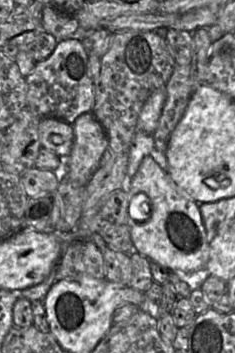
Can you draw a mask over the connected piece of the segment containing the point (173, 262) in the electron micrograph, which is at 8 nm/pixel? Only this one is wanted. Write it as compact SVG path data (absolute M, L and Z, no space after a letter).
M151 155L145 156L143 158L137 172L135 173L135 175L133 177L131 177L131 186L130 186L130 189L129 189L129 192L128 192L128 194L129 194L129 203L130 203L131 198L134 195L138 194L138 193L144 193L151 200L151 215L146 221L142 221L142 222L135 221L129 216L129 206L128 206L128 223L127 223L127 225L130 229L130 235L131 235L131 240L132 240L133 245L134 245L134 249L139 254L148 258L150 261L156 262L159 265L168 268L170 271L175 271L175 272L178 272L178 273L188 275L190 273L197 272L201 269L205 269L205 266L206 266L206 263L207 263L207 260L208 260L208 257L209 257L210 244L207 240L207 234L206 234L206 230L205 230L205 227L204 227L204 224L203 224L203 221L202 221L201 213L199 211L199 205L181 187L179 187L173 181L173 179L170 177L170 175L167 173L167 171L165 171L163 168L161 168L155 162L155 160L153 159L153 157Z

